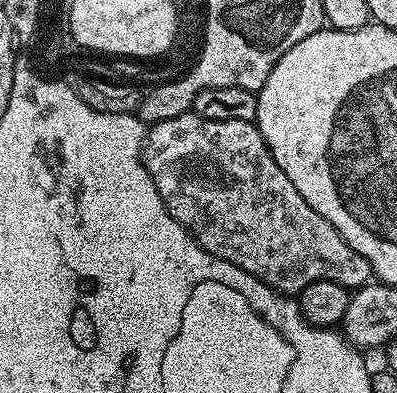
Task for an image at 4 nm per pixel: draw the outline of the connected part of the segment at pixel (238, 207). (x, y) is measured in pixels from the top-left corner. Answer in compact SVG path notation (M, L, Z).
M188 113L181 117L173 117L169 121L153 123L148 126L147 136L143 139L143 154L141 158L143 167L149 173L153 185L157 185L157 193L161 193L161 201L165 205L167 212L185 230L190 231L193 238L205 250L213 257L224 259L241 269L245 269L245 273L257 277L262 283L269 285L274 291L278 291L279 294L292 297L298 296L299 291L305 289L305 285L313 285L313 281L321 281L322 279L333 281L337 285L348 289L363 287L367 283L372 282L373 276L369 261L365 261L365 257L361 257L361 253L357 253L351 248L345 241L345 237L341 237L341 233L337 233L337 229L333 229L333 225L329 225L329 221L325 221L325 217L318 215L309 205L309 201L305 201L305 197L301 197L301 193L297 193L293 181L289 181L289 177L285 177L281 165L277 165L277 161L271 159L271 150L265 145L259 128L255 126L254 122L209 121L200 115Z

